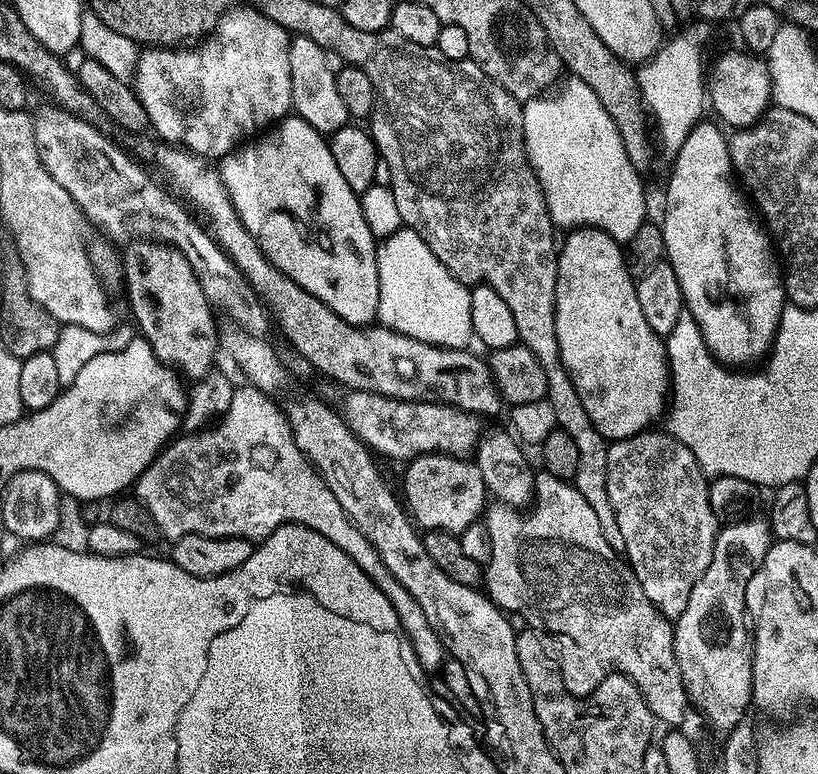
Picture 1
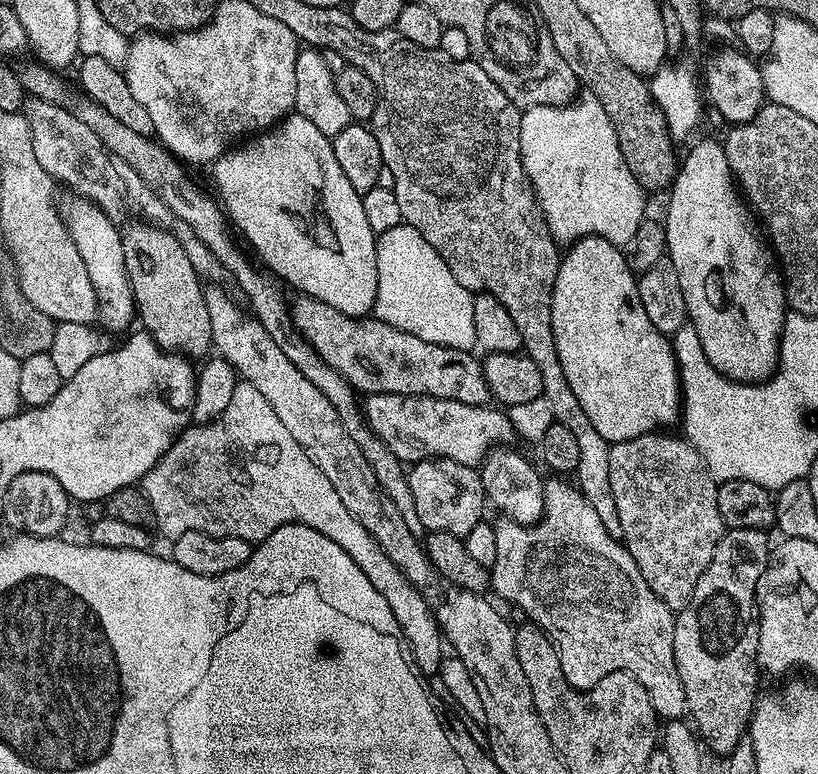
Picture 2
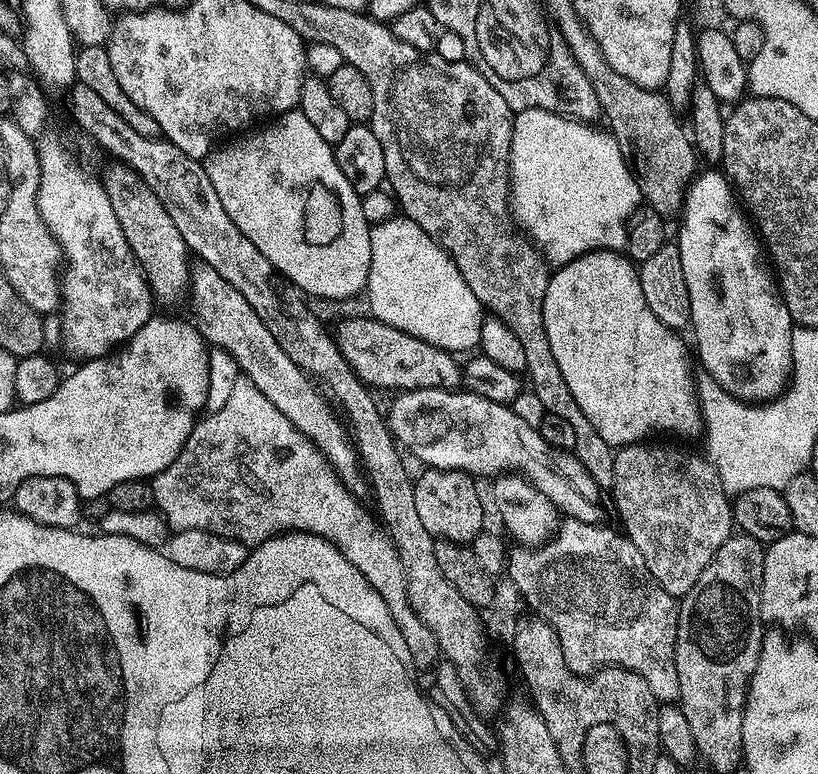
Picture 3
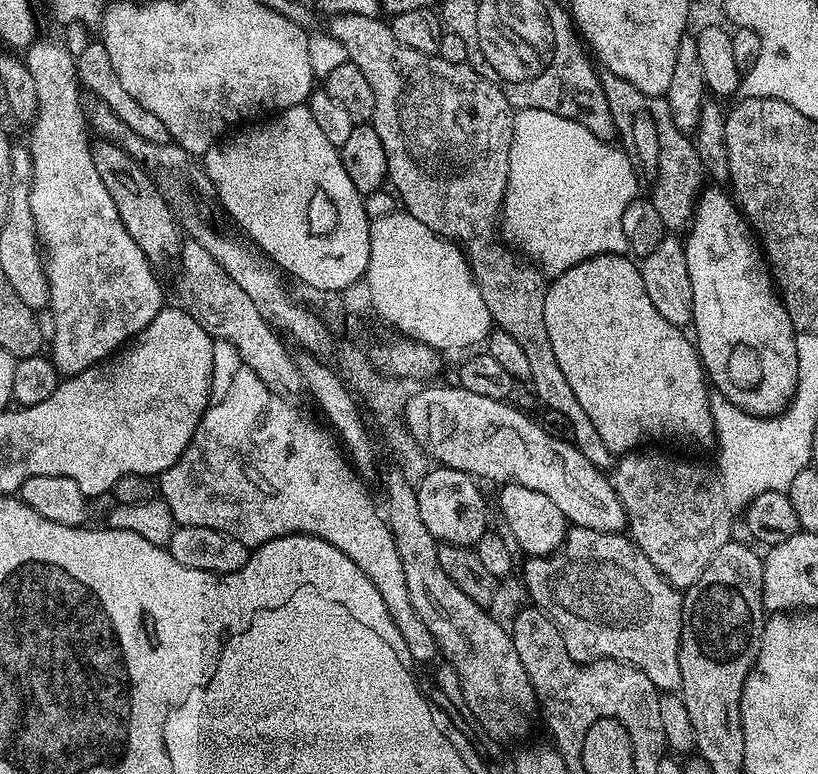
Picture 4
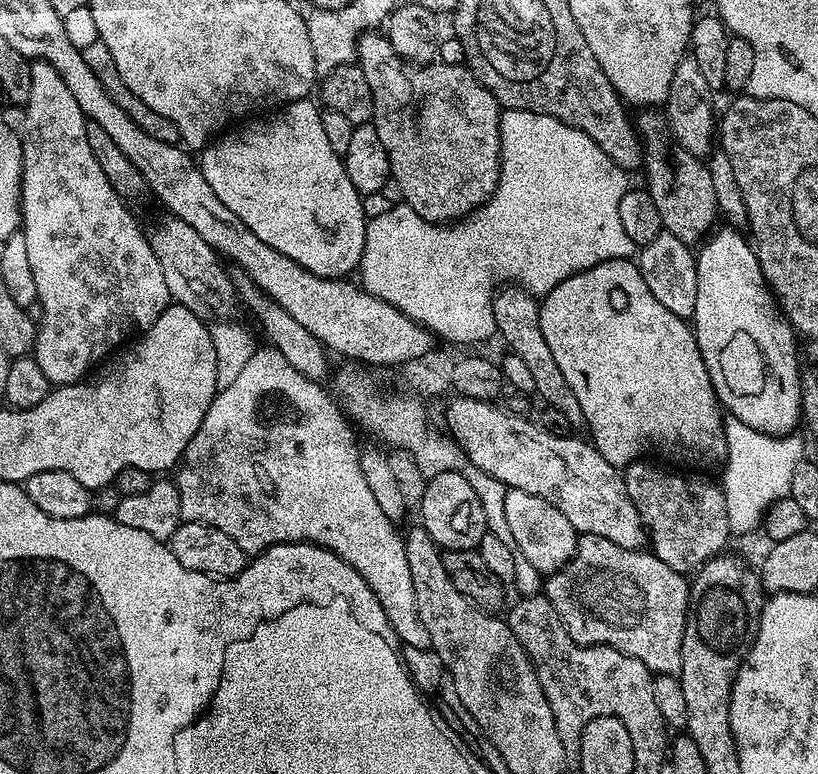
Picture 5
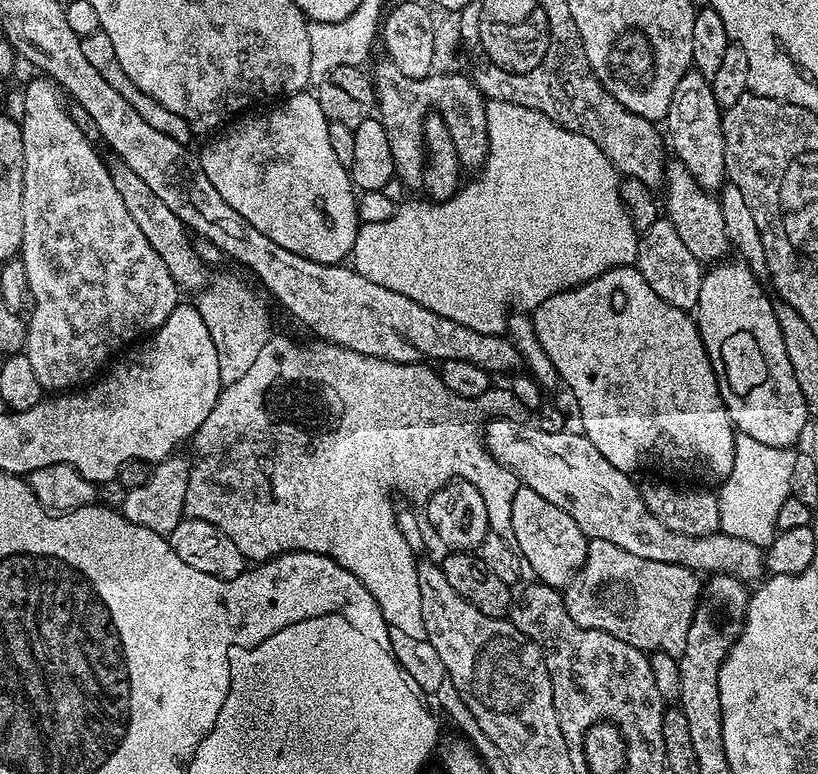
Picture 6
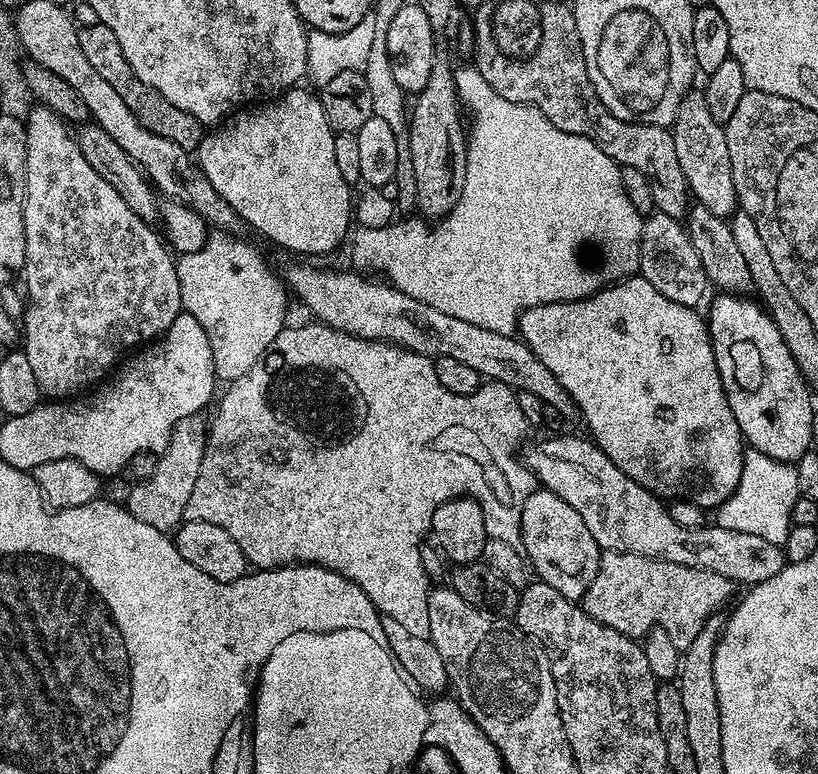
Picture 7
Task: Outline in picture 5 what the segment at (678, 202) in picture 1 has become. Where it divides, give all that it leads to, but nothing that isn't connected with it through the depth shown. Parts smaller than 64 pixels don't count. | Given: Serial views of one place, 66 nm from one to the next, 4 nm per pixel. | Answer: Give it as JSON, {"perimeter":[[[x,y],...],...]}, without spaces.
{"perimeter":[[[720,226],[699,245],[696,252],[698,270],[698,299],[690,323],[696,334],[698,350],[706,362],[706,370],[712,379],[721,405],[737,420],[746,422],[754,430],[771,436],[786,436],[801,427],[802,398],[800,378],[802,367],[796,357],[797,333],[780,311],[780,305],[768,287],[762,274],[762,266],[756,257],[755,247],[746,239],[745,233],[729,226]]]}

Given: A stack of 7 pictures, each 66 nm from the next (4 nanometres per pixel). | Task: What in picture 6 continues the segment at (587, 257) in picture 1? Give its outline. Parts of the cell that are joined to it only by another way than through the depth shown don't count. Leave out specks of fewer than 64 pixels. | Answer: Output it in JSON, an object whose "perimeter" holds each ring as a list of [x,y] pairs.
{"perimeter":[[[629,266],[606,270],[606,274],[598,274],[598,278],[590,282],[554,294],[554,298],[546,298],[546,302],[531,309],[530,315],[534,322],[534,334],[538,334],[538,342],[542,342],[542,350],[546,350],[550,362],[554,362],[554,370],[558,370],[563,387],[568,387],[572,391],[573,398],[576,399],[576,408],[580,411],[581,426],[579,427],[582,433],[594,444],[595,449],[606,458],[606,461],[610,462],[611,466],[616,466],[618,470],[629,474],[636,474],[639,468],[654,467],[656,460],[662,459],[663,456],[673,456],[674,459],[681,460],[690,471],[704,471],[710,479],[716,480],[715,482],[724,481],[730,474],[730,470],[734,470],[734,446],[738,433],[726,410],[722,394],[718,390],[716,375],[710,358],[706,354],[706,346],[702,342],[695,319],[685,309],[670,306],[670,302],[658,298],[658,294],[650,290],[650,282],[642,278],[639,268]]]}

